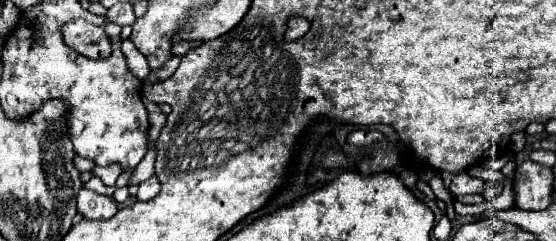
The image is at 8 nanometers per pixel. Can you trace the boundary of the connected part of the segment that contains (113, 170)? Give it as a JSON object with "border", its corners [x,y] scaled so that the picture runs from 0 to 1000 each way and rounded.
{"border":[[[203,676],[201,685],[194,685],[189,693],[173,689],[165,718],[171,730],[176,730],[191,772],[203,772],[219,718],[219,697],[212,676]]]}

